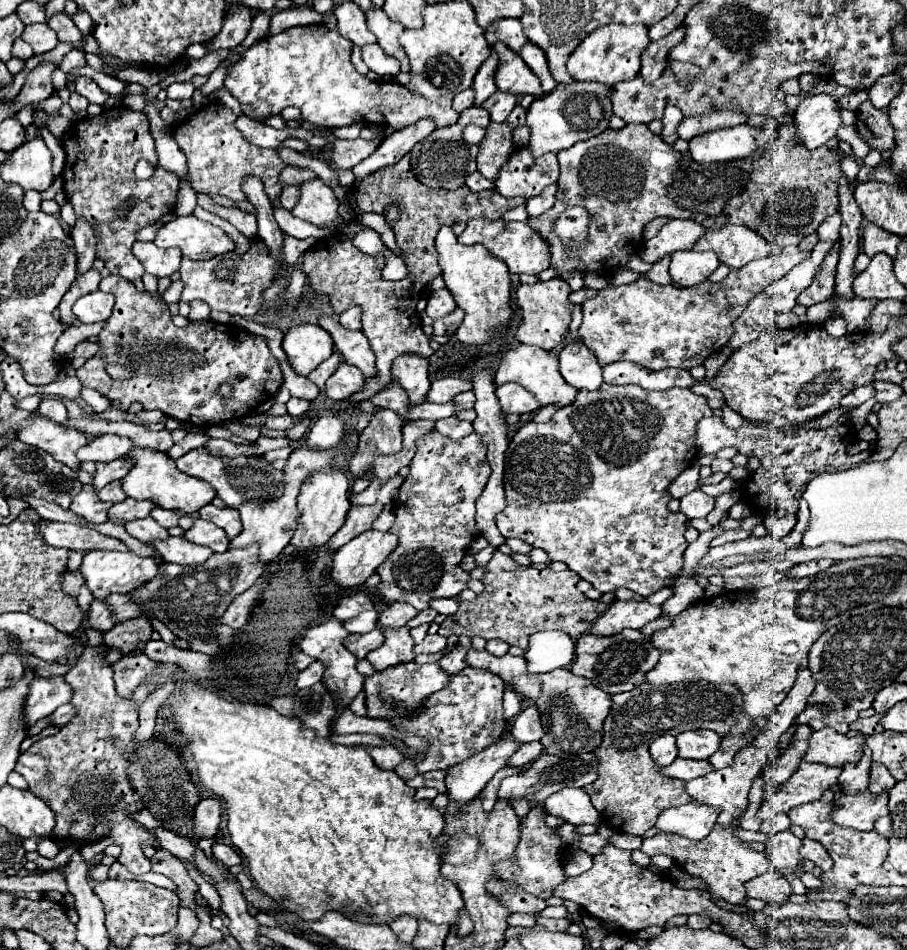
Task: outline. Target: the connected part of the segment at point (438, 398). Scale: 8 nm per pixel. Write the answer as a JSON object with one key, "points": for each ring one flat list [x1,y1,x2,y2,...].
{"points":[[440,378,440,380,432,382,428,402,444,404,444,402,450,402,456,394,460,394,464,390,472,390,472,382,460,380,460,378]]}

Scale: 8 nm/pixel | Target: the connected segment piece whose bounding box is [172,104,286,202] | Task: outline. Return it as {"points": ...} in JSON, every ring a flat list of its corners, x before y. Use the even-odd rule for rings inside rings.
{"points":[[208,104,206,108,198,110,192,118,178,122,172,128,176,144,188,158,186,166,188,166,190,186,196,192,220,194,220,196,240,202,240,200,246,200,246,196,240,188,240,182,242,182,242,178,254,174,254,176,262,178,266,194,270,196,270,200,274,200,276,196,280,196,282,184,280,184,278,176,286,164,280,160,276,150,258,148,258,146,250,144,248,140,244,140,242,134,236,130,234,120,236,120,236,116,230,108,220,106,220,104]]}

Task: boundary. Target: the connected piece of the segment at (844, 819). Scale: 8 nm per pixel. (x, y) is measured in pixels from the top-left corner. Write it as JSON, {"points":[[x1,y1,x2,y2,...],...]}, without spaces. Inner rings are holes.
{"points":[[868,790,862,794,842,794,836,792,836,810,832,820,840,826,850,826,854,830,872,830,874,822,888,814,888,794,878,794,872,798]]}

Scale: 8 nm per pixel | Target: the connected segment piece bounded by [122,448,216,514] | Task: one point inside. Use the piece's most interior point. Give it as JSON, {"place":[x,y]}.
{"place":[154,476]}

